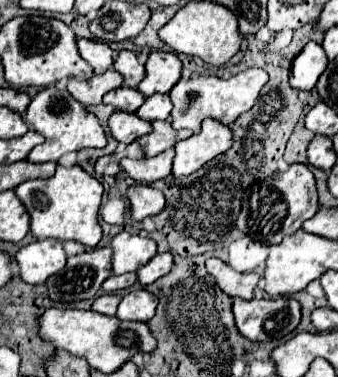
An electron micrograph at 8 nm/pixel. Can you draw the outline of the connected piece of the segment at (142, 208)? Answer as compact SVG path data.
M131 186L127 192L127 198L131 202L131 216L133 220L141 222L147 216L155 216L165 208L165 196L161 190L155 190L151 186Z

